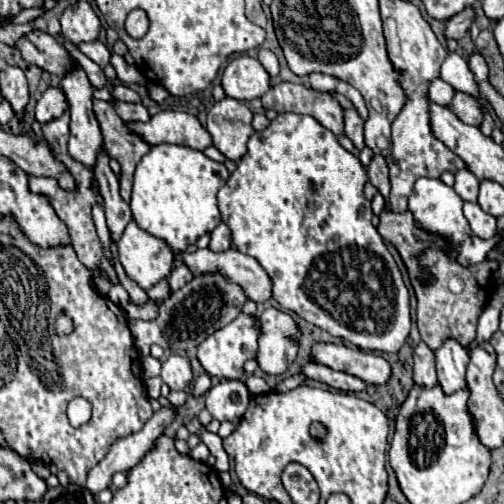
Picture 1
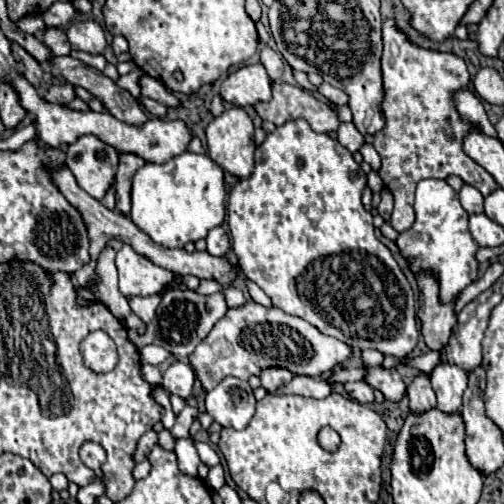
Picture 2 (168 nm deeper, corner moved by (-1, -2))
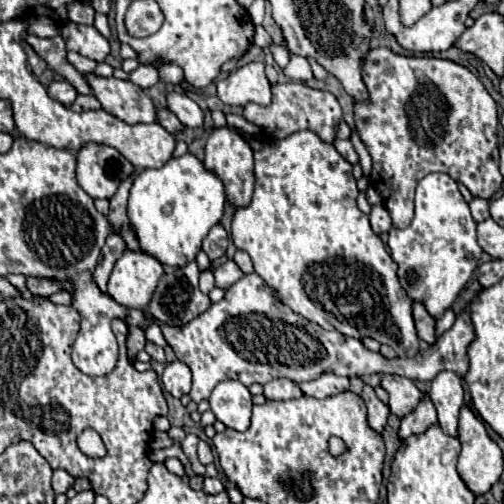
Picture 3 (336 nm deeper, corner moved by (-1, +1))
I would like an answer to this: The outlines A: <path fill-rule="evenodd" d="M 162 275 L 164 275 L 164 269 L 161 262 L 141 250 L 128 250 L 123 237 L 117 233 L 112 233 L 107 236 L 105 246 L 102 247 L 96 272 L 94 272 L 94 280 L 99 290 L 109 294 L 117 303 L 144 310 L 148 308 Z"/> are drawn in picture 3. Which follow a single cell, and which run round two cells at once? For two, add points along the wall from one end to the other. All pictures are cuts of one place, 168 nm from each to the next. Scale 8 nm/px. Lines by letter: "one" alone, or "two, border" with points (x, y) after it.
A: two, border (128, 250), (112, 266), (106, 282), (105, 290), (107, 293)

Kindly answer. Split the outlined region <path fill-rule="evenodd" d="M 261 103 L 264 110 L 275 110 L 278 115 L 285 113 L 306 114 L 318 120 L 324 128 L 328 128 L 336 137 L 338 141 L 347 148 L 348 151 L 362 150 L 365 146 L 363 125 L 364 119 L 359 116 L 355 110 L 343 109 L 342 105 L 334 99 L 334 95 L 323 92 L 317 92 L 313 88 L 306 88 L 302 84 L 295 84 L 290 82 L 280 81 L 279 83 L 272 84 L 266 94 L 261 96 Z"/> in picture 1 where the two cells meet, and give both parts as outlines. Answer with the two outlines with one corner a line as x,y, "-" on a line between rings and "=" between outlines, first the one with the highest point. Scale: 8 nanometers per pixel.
280,81
279,83
272,84
266,94
261,96
261,103
264,106
264,110
275,110
278,115
285,113
306,114
312,116
312,118
318,120
324,128
328,128
336,137
338,141
347,148
348,151
354,150
354,145
349,141
344,134
344,116
343,107
338,101
334,99
334,95
330,95
323,92
317,92
313,88
306,88
302,84
295,84
290,82
=
343,109
343,116
344,134
354,147
361,151
366,146
363,134
365,120
355,110

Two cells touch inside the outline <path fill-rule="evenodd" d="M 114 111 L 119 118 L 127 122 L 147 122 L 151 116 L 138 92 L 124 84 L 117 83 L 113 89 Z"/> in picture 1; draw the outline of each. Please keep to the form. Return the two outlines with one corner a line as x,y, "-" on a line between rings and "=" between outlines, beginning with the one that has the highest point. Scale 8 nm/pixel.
117,83
113,89
113,99
121,100
128,103
141,104
142,98
138,92
132,90
124,84
=
113,99
114,111
119,118
127,122
147,122
151,116
148,114
146,106
141,104
128,103
121,100

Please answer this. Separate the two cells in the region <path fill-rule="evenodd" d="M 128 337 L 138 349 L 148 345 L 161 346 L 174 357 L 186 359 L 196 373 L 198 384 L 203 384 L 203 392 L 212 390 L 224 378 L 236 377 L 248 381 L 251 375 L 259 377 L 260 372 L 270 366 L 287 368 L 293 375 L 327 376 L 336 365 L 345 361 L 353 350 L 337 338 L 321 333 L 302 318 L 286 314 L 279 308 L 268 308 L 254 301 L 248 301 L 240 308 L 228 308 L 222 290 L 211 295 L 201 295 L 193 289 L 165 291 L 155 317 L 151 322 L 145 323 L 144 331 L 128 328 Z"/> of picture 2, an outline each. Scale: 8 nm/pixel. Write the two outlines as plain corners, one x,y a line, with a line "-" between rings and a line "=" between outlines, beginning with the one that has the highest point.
171,289
163,292
155,317
145,323
144,331
128,328
129,341
138,349
148,345
161,346
180,359
187,359
196,346
207,338
211,329
229,310
225,294
218,290
211,295
201,295
193,289
=
248,301
240,308
229,308
223,319
213,326
207,338
196,346
186,361
196,373
198,384
203,384
203,392
206,392
215,388
224,378
236,377
248,381
251,375
259,377
260,372
270,366
287,368
293,375
327,376
336,365
340,365
352,354
352,350
344,342
321,333
315,326
298,316
286,314
276,307
268,308

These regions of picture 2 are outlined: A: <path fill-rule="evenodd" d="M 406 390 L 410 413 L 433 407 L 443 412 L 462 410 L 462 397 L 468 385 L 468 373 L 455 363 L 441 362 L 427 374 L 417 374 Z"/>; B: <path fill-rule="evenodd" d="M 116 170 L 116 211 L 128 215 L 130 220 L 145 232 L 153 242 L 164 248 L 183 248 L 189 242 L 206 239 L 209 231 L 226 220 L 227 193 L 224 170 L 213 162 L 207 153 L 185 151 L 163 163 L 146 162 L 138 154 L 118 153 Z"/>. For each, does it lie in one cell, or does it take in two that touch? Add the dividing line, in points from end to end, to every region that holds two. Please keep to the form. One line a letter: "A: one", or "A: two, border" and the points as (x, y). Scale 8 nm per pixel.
A: two, border (429, 375), (428, 378), (435, 394), (436, 406)
B: two, border (146, 162), (131, 178), (129, 215)

